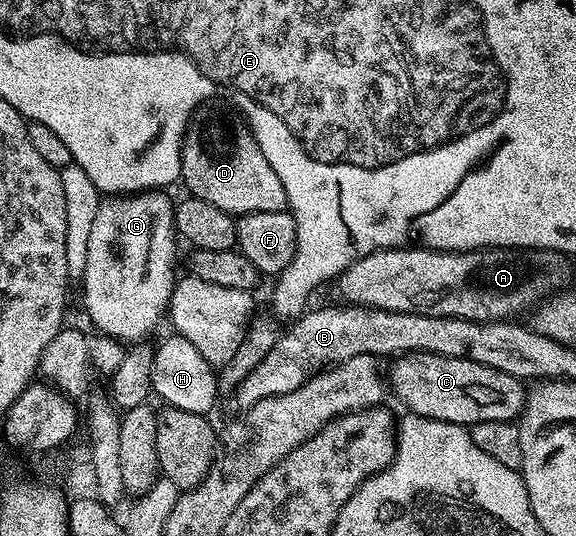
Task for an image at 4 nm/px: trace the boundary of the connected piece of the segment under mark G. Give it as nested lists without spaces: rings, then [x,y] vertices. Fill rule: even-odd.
[[[144,190],[140,194],[110,196],[99,205],[92,233],[88,239],[88,260],[80,279],[86,314],[102,334],[119,338],[125,344],[137,344],[149,339],[154,325],[163,321],[176,285],[174,278],[175,203],[162,190]]]

